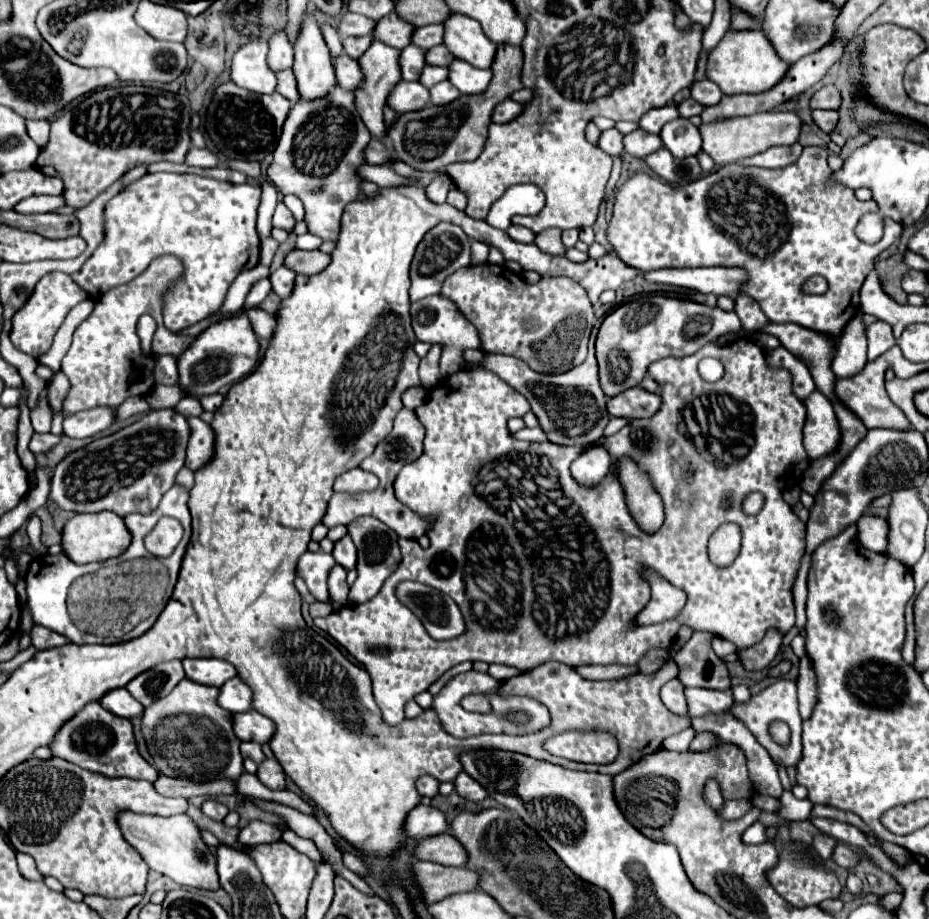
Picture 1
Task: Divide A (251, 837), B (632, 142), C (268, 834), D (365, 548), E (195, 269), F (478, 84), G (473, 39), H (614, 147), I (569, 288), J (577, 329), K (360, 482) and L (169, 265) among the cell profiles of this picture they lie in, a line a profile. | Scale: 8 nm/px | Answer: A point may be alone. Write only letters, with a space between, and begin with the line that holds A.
A C
B
D
E
F
G
H
I J
K
L

